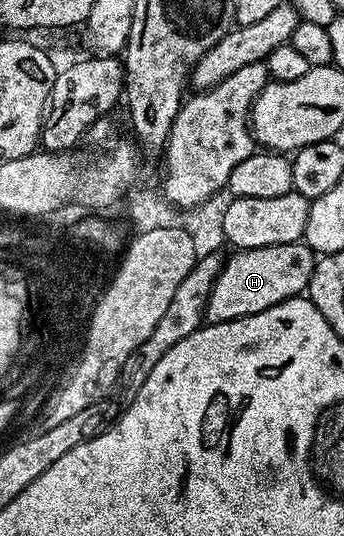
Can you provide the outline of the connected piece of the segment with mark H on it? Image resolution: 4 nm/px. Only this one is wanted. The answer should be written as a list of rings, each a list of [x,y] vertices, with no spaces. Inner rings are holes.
[[[296,241],[287,245],[244,249],[233,255],[235,257],[225,258],[206,304],[205,320],[215,325],[256,315],[276,303],[305,294],[316,260],[316,254],[309,245]]]

